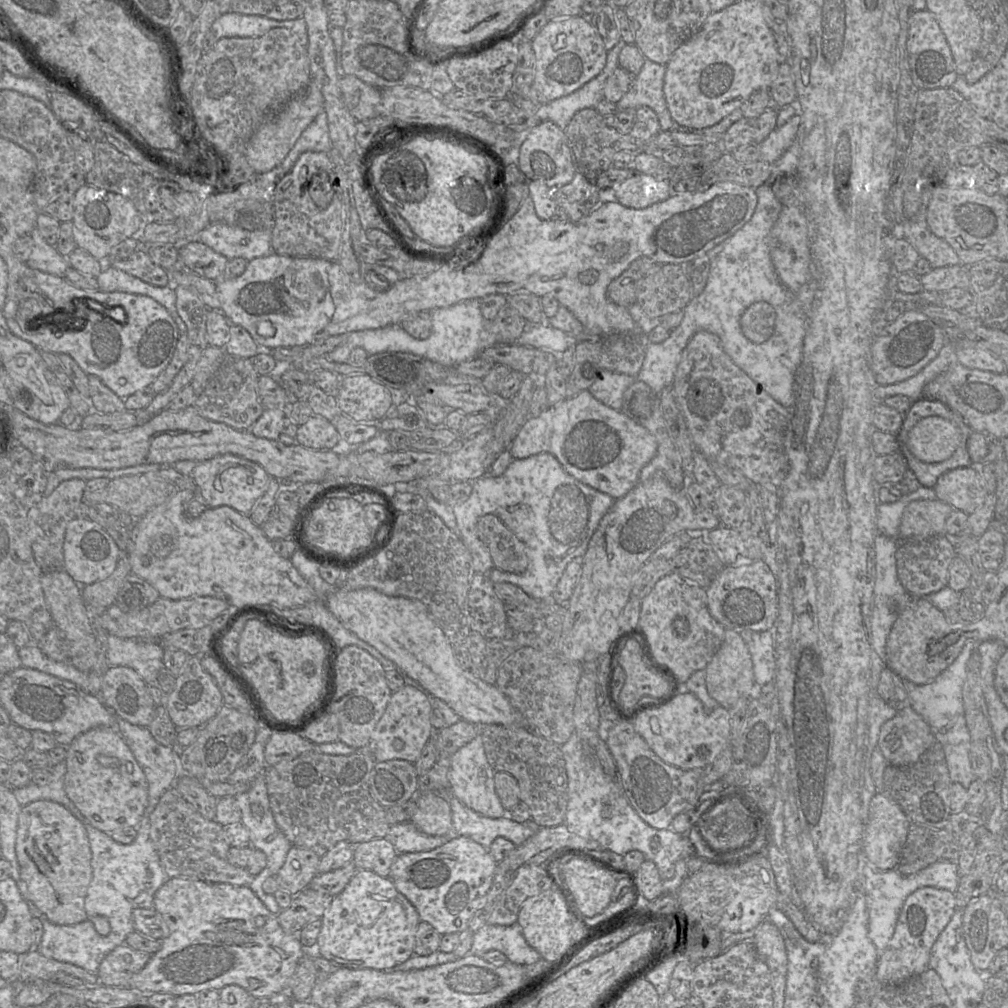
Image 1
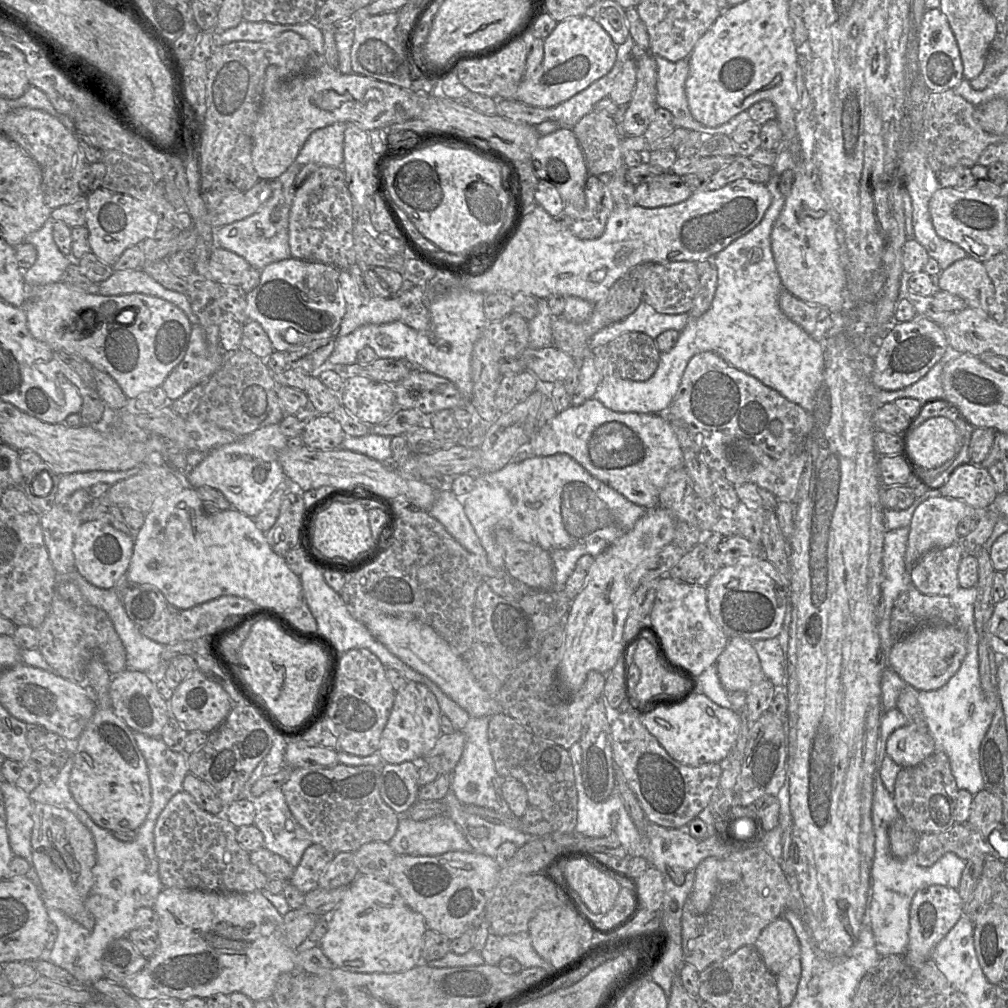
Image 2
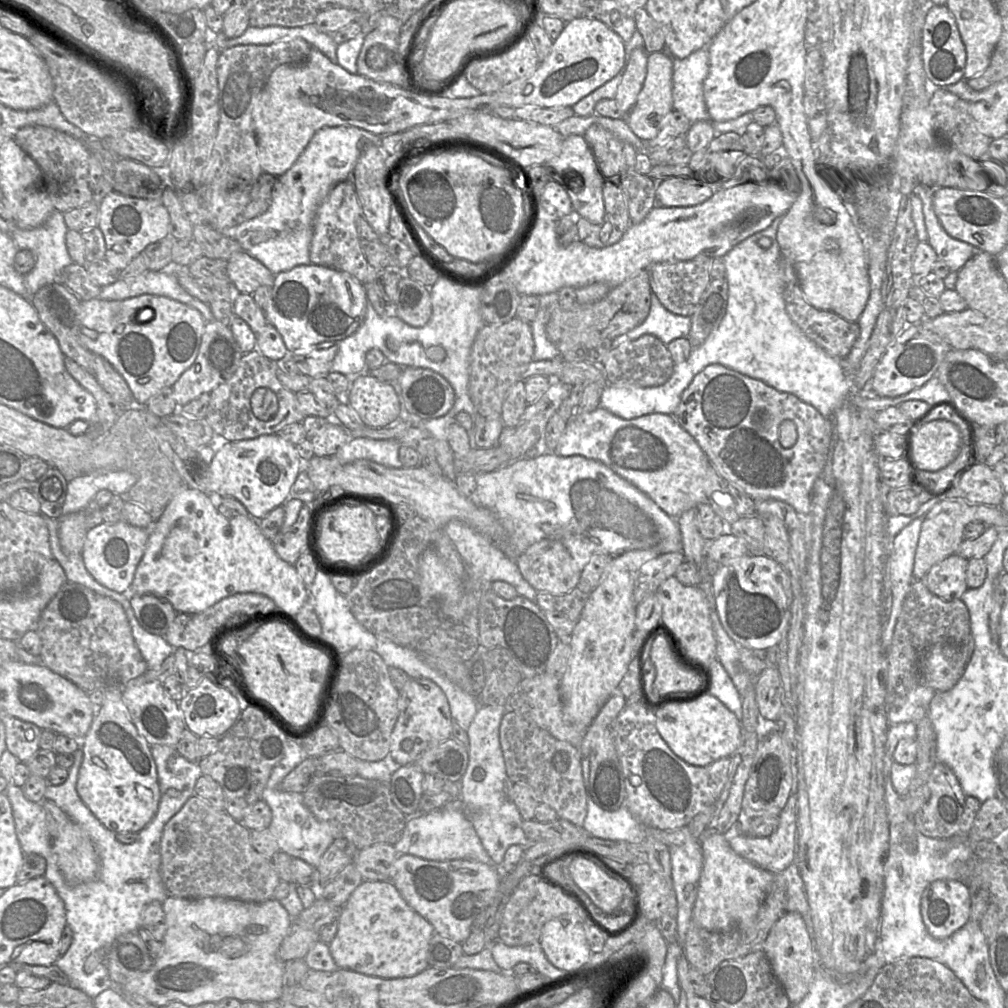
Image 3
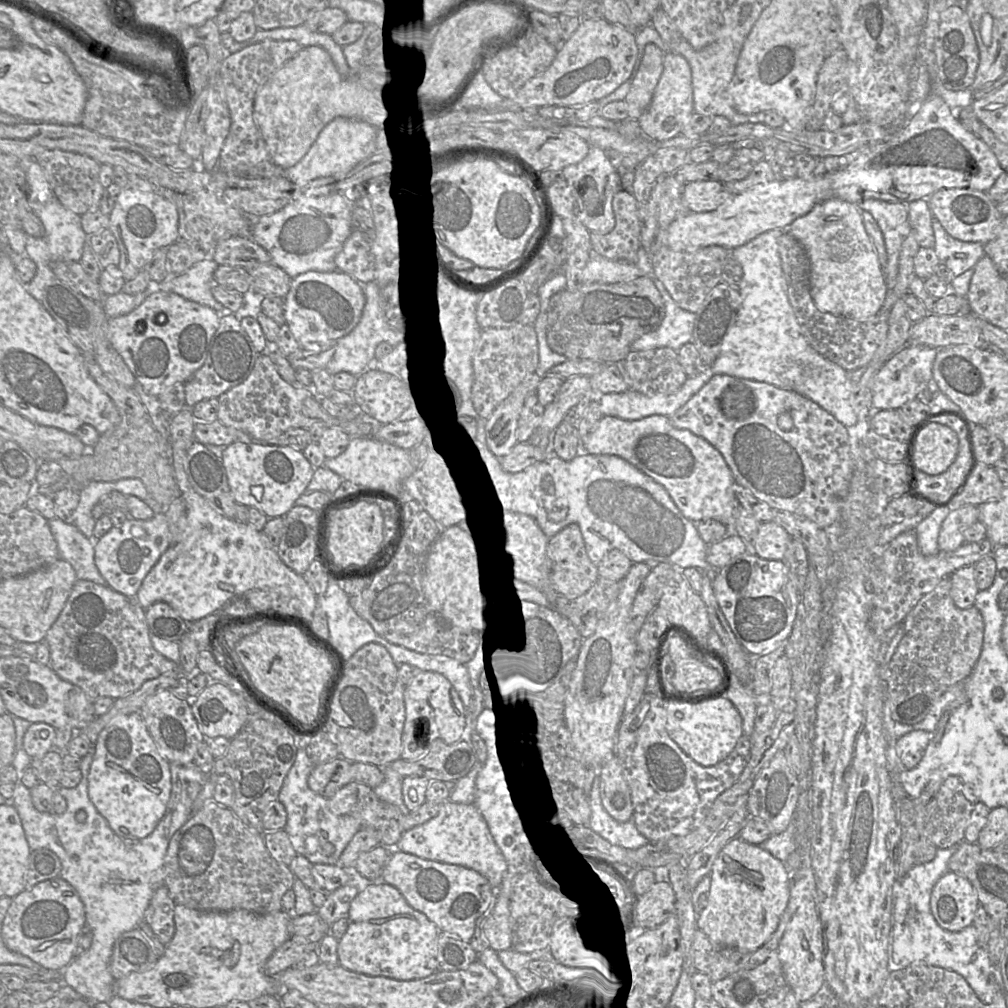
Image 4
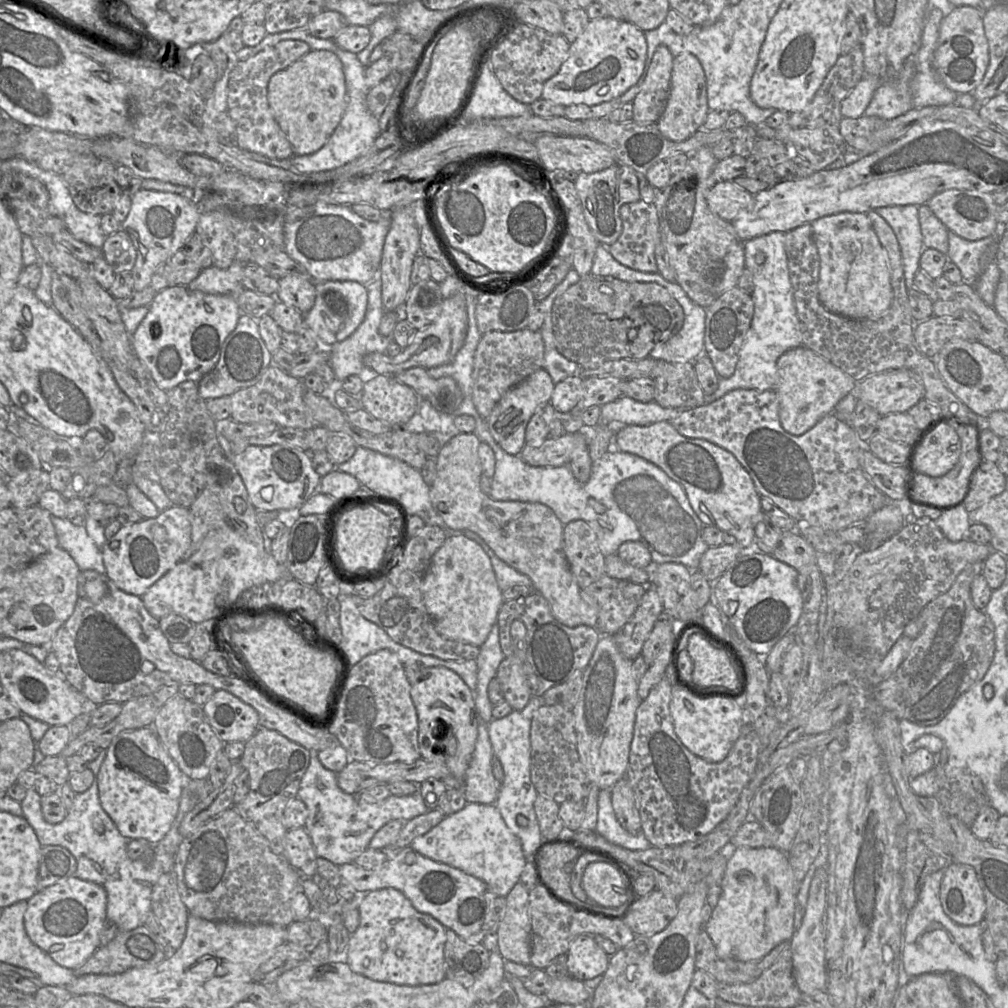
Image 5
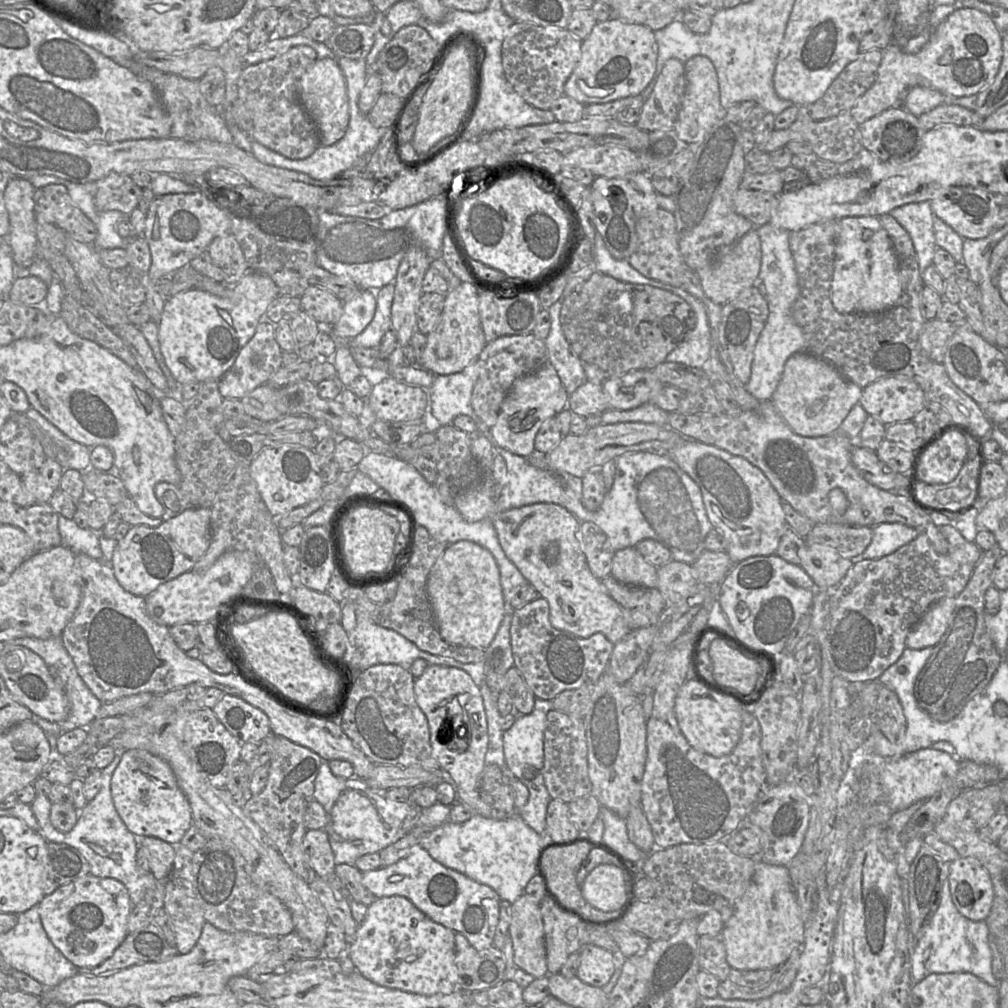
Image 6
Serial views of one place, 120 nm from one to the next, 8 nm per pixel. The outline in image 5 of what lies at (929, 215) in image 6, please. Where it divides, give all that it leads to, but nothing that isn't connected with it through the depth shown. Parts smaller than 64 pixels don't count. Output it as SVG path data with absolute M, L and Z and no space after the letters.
M916 205L887 206L874 210L887 221L897 237L907 290L914 286L914 276L920 270L920 257L925 248L918 210Z

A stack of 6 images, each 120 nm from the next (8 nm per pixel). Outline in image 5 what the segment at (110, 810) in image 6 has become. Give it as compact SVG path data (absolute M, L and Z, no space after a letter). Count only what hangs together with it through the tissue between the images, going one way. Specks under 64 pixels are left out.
M106 749L96 759L89 762L88 769L94 774L89 789L77 793L71 810L58 824L45 821L41 810L41 796L34 789L28 789L21 801L23 817L34 829L41 846L58 845L68 849L77 860L76 877L102 885L107 893L107 920L116 925L118 932L130 931L143 925L151 910L153 887L161 875L172 870L173 857L183 837L179 827L196 802L204 799L212 790L212 784L206 779L188 779L183 789L177 815L165 837L155 844L154 855L150 862L132 860L127 855L127 842L130 839L121 835L115 823L101 806L97 776L106 757Z

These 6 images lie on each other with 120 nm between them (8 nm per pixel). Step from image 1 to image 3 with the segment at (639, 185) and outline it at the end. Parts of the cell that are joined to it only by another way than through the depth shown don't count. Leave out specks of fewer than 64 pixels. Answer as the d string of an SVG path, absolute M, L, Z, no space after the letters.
M701 176L674 180L662 184L657 205L662 207L690 207L708 200L713 190Z

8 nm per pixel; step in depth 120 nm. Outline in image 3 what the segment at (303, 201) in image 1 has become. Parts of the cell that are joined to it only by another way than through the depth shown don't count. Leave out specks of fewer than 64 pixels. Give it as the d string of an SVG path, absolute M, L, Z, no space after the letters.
M351 179L336 184L319 205L310 243L310 262L315 265L334 268L352 275L361 284L375 281L375 269L368 263L361 248L356 219L362 208Z

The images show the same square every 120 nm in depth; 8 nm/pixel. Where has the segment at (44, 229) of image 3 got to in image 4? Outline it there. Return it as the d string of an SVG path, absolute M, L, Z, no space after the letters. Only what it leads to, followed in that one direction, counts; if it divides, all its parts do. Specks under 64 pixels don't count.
M55 196L46 203L33 202L33 210L44 226L45 235L38 238L27 234L25 255L36 263L37 271L33 280L25 285L27 291L41 302L44 291L55 278L52 264L56 261L79 262L88 235L82 228L81 215L65 208Z

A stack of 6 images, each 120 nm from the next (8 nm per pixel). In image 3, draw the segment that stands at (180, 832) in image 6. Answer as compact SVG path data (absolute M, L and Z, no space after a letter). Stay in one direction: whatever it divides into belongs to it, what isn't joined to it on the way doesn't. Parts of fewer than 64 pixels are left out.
M125 686L103 689L104 699L94 710L94 718L85 735L83 760L76 790L90 811L109 830L140 832L155 816L160 789L151 745L141 736L123 702Z

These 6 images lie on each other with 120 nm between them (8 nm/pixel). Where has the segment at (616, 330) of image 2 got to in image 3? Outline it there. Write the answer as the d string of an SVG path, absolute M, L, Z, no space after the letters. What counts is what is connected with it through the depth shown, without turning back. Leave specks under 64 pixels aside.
M652 294L650 311L645 321L629 332L613 339L611 348L616 348L645 334L652 335L667 345L677 338L687 338L690 329L690 317L669 312Z

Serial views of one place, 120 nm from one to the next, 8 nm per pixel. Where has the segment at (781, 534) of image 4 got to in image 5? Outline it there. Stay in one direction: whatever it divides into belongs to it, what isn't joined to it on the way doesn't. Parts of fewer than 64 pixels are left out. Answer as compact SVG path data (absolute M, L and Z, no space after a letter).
M784 531L781 542L772 556L796 570L816 565L814 548L797 532Z

